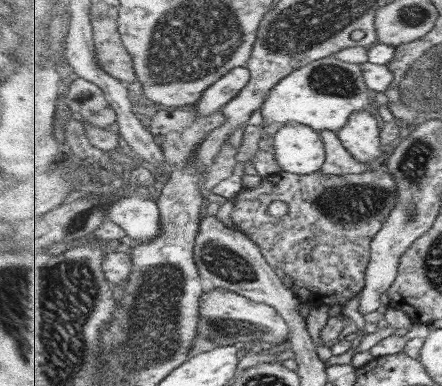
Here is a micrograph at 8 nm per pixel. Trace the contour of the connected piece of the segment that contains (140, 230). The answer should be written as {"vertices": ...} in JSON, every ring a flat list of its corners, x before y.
{"vertices":[[138,195,108,201,106,219,122,227,133,243,152,242,163,233,159,203]]}

